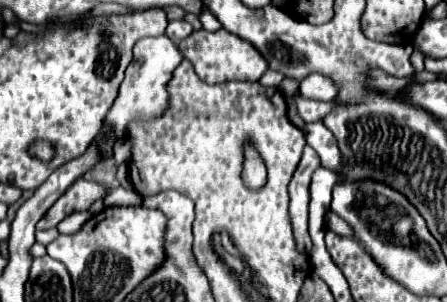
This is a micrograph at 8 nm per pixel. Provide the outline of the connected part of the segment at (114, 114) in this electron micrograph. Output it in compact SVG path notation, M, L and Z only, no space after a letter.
M168 36L158 38L142 38L136 42L132 64L128 66L126 78L120 86L120 94L110 108L110 114L104 120L106 124L116 124L118 138L124 138L124 128L128 126L128 120L132 120L132 112L156 112L156 108L164 108L168 104L168 92L164 92L164 84L172 78L174 68L182 62L182 54L176 48L176 44Z

